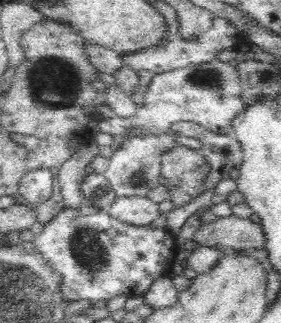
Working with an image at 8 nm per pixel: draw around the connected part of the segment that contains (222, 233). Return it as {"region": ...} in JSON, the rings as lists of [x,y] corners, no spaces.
{"region":[[[236,216],[221,217],[203,224],[191,239],[199,246],[225,250],[262,249],[265,243],[262,227]]]}

